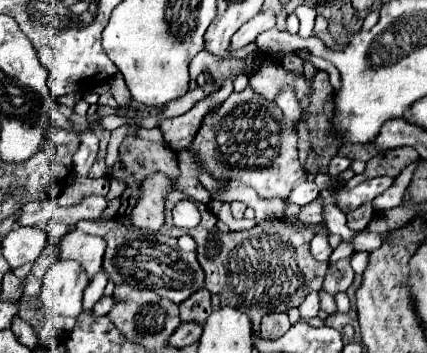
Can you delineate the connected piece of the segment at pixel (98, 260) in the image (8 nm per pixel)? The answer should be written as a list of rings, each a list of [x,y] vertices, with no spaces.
[[[74,228],[62,238],[60,258],[78,262],[82,270],[88,274],[88,278],[92,278],[102,270],[100,266],[102,266],[104,248],[106,248],[106,242],[100,236],[90,236]]]

